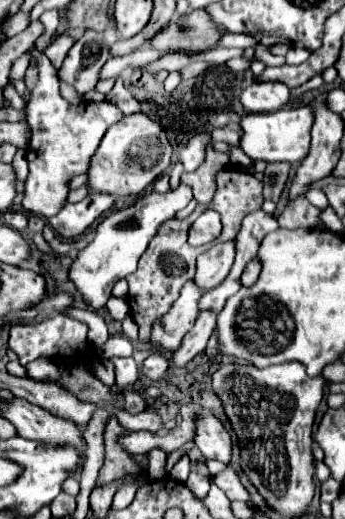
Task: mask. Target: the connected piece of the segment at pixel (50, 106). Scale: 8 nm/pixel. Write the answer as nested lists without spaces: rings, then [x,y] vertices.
[[[34,47],[28,49],[30,63],[38,69],[38,81],[30,93],[30,101],[26,105],[28,125],[30,125],[30,147],[28,147],[28,161],[30,173],[26,179],[26,195],[22,201],[24,211],[30,211],[38,217],[52,217],[66,205],[66,197],[70,191],[70,179],[90,169],[90,157],[98,149],[104,133],[110,125],[118,123],[124,115],[122,111],[108,103],[94,103],[82,101],[78,105],[70,105],[60,95],[60,79],[56,69],[50,65],[50,59],[44,53],[38,53]]]

